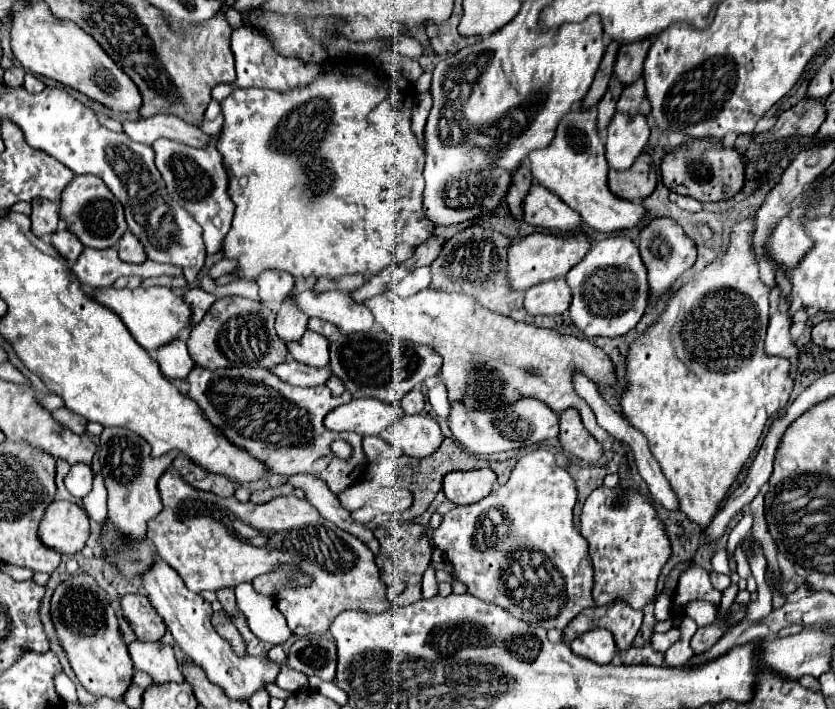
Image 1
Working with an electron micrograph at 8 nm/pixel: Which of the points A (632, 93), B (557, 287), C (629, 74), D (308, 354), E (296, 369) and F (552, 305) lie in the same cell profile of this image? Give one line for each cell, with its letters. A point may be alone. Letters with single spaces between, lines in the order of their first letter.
A
B F
C
D
E

